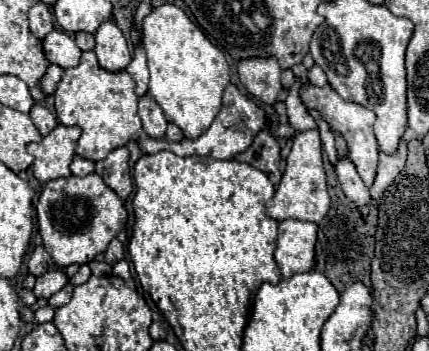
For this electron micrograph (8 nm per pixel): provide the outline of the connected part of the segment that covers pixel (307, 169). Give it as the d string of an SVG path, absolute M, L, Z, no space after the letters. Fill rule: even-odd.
M308 130L300 132L294 136L292 150L286 158L286 168L282 174L282 180L276 188L274 198L266 206L266 214L278 222L296 218L296 220L306 220L318 224L330 208L330 196L326 188L326 174L322 166L322 142L318 130Z

